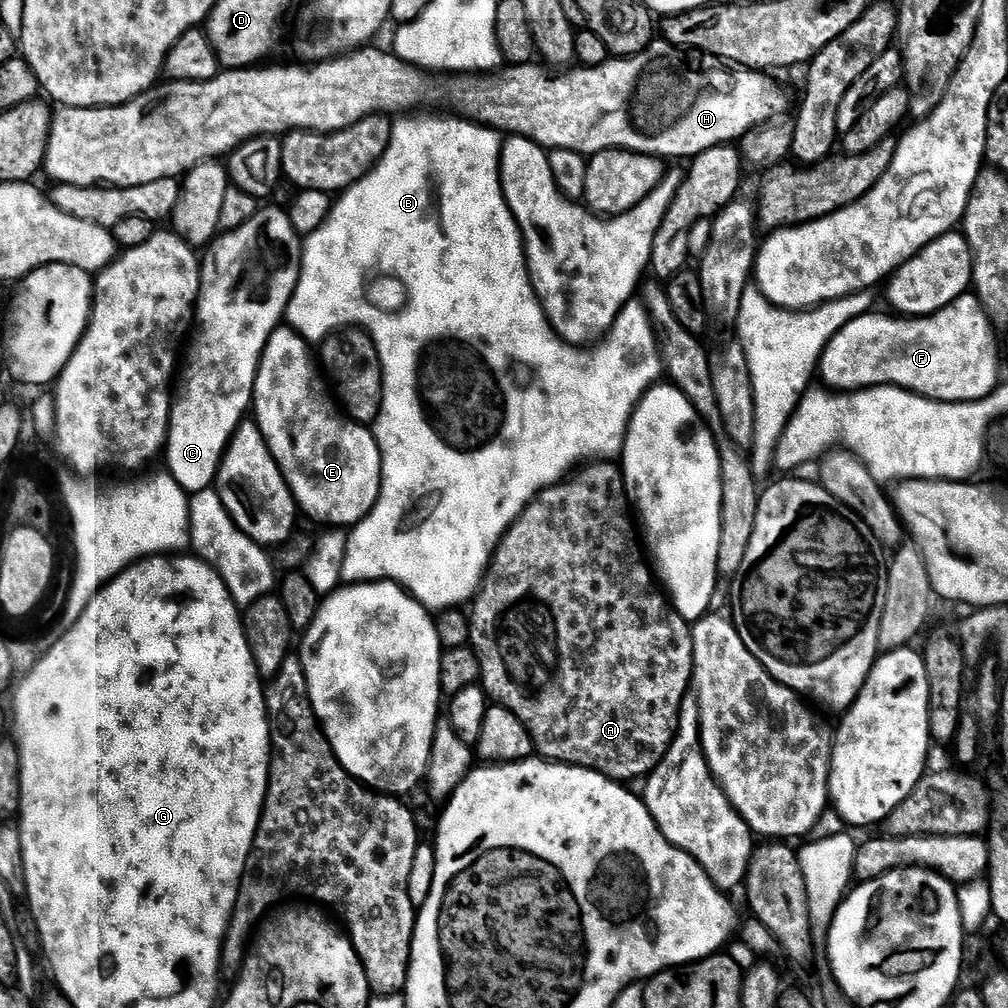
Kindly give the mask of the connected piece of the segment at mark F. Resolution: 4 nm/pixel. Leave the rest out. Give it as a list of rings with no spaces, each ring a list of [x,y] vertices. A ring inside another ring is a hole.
[[[965,294],[959,296],[954,302],[950,302],[950,306],[946,306],[942,310],[938,310],[933,316],[918,316],[915,318],[901,318],[899,315],[892,316],[876,316],[877,314],[869,314],[867,316],[859,316],[850,321],[846,326],[842,326],[842,330],[838,330],[838,334],[834,334],[834,338],[830,338],[830,342],[824,347],[824,353],[820,355],[820,363],[818,365],[818,376],[825,385],[834,390],[859,390],[861,388],[879,388],[881,386],[891,386],[894,388],[904,388],[907,392],[913,392],[919,396],[925,396],[927,400],[941,400],[947,404],[961,404],[962,402],[970,402],[971,400],[981,400],[992,395],[992,391],[1001,383],[1000,377],[1000,348],[996,345],[997,329],[992,323],[992,319],[984,312],[984,307],[980,304],[980,300],[975,294]]]

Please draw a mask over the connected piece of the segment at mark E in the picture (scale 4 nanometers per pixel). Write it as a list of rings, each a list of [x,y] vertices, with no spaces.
[[[278,326],[273,330],[256,371],[254,420],[286,478],[299,511],[321,520],[324,526],[355,526],[370,514],[380,497],[380,447],[365,425],[357,424],[338,410],[321,373],[318,368],[316,373],[312,365],[308,348],[309,341],[293,328]]]

